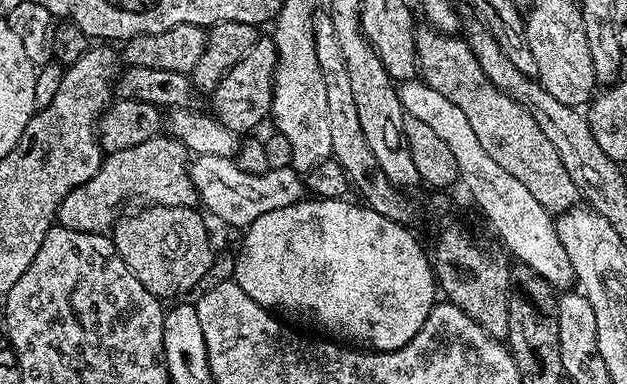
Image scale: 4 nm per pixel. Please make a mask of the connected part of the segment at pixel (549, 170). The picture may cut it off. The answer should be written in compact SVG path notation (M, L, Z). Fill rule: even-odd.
M423 26L416 31L415 49L419 59L418 75L423 83L433 86L433 90L449 98L449 102L461 106L469 126L473 126L481 146L485 146L493 162L505 166L505 170L525 185L525 190L529 190L529 194L533 194L533 198L537 198L548 212L558 214L576 207L579 191L573 178L565 174L565 166L561 166L561 158L557 158L553 142L541 134L541 126L537 126L533 114L529 114L525 106L518 104L485 76L481 62L477 62L466 39Z

